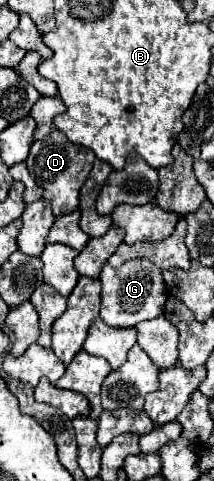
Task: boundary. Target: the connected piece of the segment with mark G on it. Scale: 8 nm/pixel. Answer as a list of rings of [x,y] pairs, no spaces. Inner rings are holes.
[[[130,260],[122,268],[112,268],[104,264],[100,272],[102,282],[102,308],[100,318],[114,328],[130,328],[142,320],[152,320],[164,312],[166,286],[162,280],[162,270],[158,270],[150,260]]]

